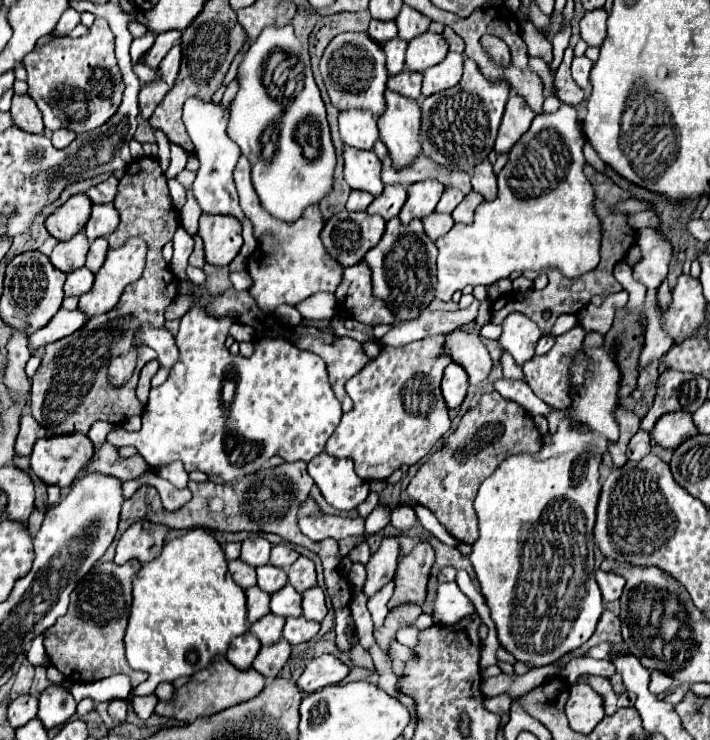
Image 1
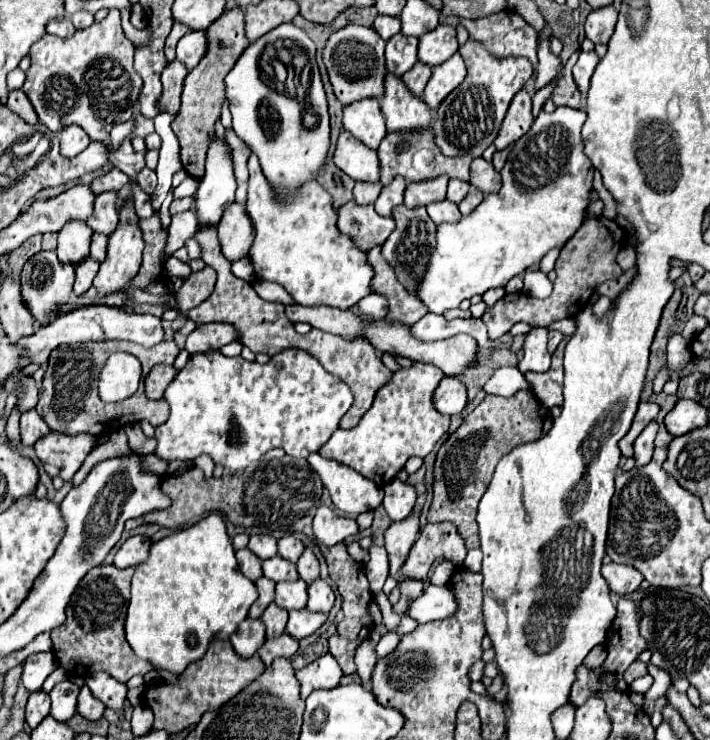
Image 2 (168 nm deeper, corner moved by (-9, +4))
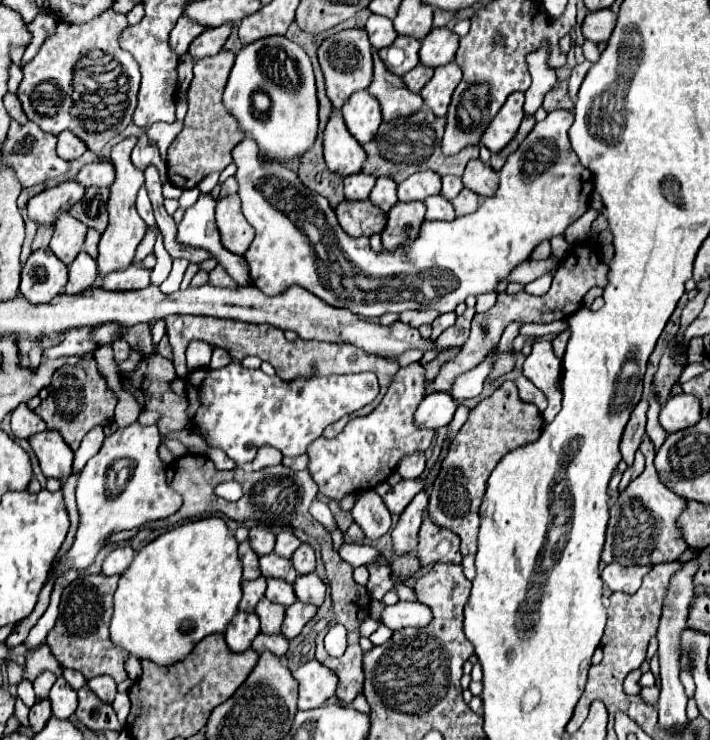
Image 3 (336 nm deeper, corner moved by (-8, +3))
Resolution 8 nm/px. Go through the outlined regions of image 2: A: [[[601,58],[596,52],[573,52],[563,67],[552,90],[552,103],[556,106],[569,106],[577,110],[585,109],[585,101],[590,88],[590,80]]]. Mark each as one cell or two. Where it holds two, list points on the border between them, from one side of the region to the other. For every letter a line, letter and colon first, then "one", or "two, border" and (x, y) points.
A: two, border (579, 51), (578, 57), (572, 66), (572, 78), (583, 98)

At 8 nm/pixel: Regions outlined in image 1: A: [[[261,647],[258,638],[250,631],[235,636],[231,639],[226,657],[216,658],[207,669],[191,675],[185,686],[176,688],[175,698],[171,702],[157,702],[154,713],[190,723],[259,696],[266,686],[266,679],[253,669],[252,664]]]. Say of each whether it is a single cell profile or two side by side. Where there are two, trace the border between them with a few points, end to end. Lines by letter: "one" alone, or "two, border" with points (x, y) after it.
A: two, border (226, 657), (239, 669), (244, 670), (252, 667)

